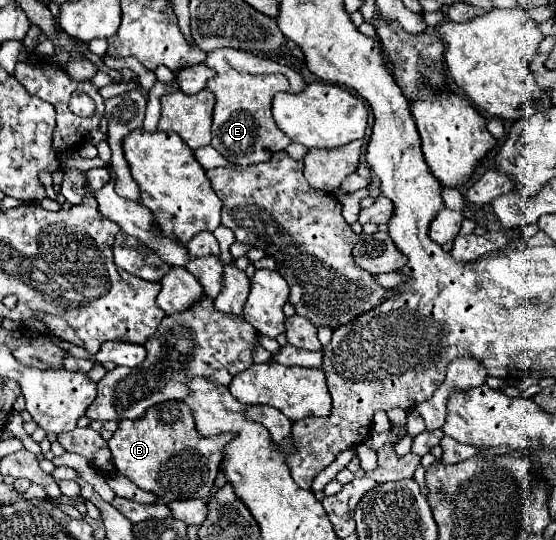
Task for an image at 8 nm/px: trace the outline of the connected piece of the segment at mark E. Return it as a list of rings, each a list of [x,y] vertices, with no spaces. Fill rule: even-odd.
[[[215,49],[215,53],[207,53],[205,63],[217,71],[217,75],[207,81],[207,89],[215,95],[211,147],[235,165],[257,165],[273,153],[285,151],[291,141],[287,141],[287,137],[275,129],[275,121],[271,121],[271,97],[279,91],[301,91],[305,87],[303,77],[289,67],[239,49]]]

